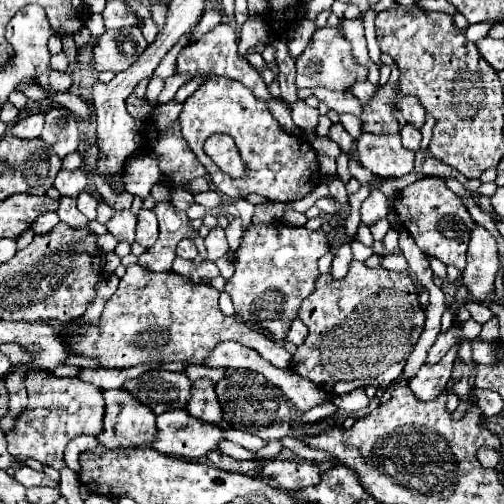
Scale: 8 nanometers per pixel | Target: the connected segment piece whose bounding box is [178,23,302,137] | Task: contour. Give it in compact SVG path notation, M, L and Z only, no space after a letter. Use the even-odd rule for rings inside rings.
M220 23L218 27L214 27L210 33L202 35L198 41L186 45L180 55L178 55L178 73L184 75L184 73L190 73L192 77L216 77L216 75L222 75L222 77L230 77L230 79L236 79L240 83L244 83L256 99L260 99L262 103L266 103L266 107L270 109L270 113L274 115L274 119L280 123L280 127L294 135L294 137L302 137L302 131L294 125L292 121L292 115L290 115L290 107L282 101L282 99L276 99L270 95L266 83L262 81L260 73L248 63L246 57L240 57L238 55L238 45L236 45L238 37L236 37L236 31L230 23Z

